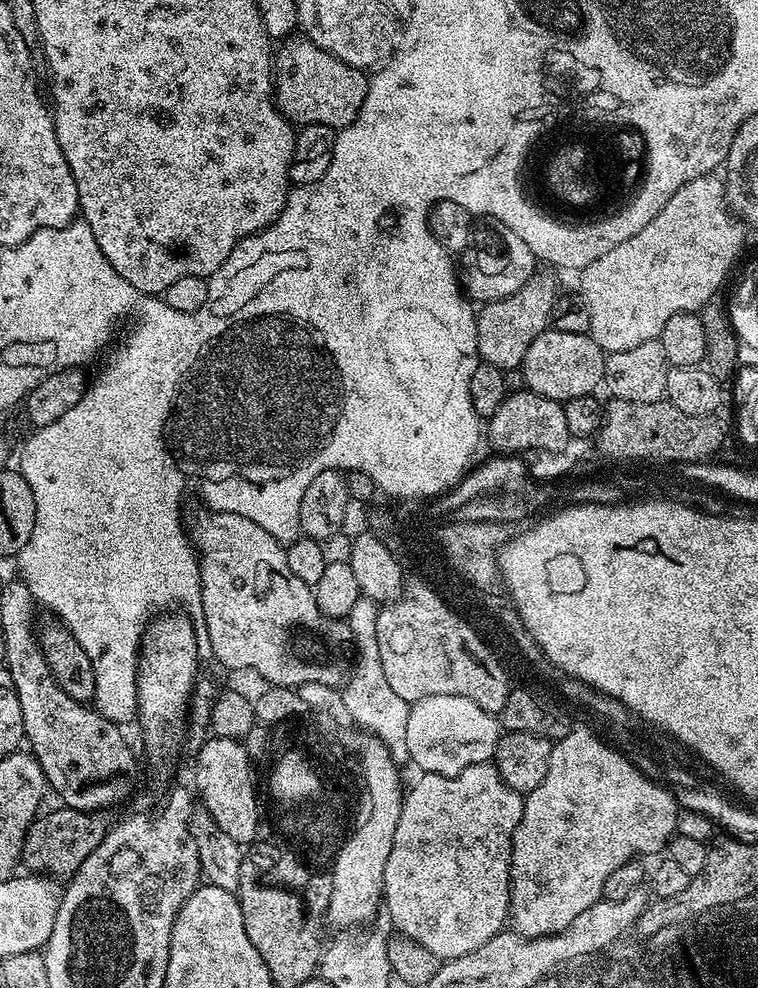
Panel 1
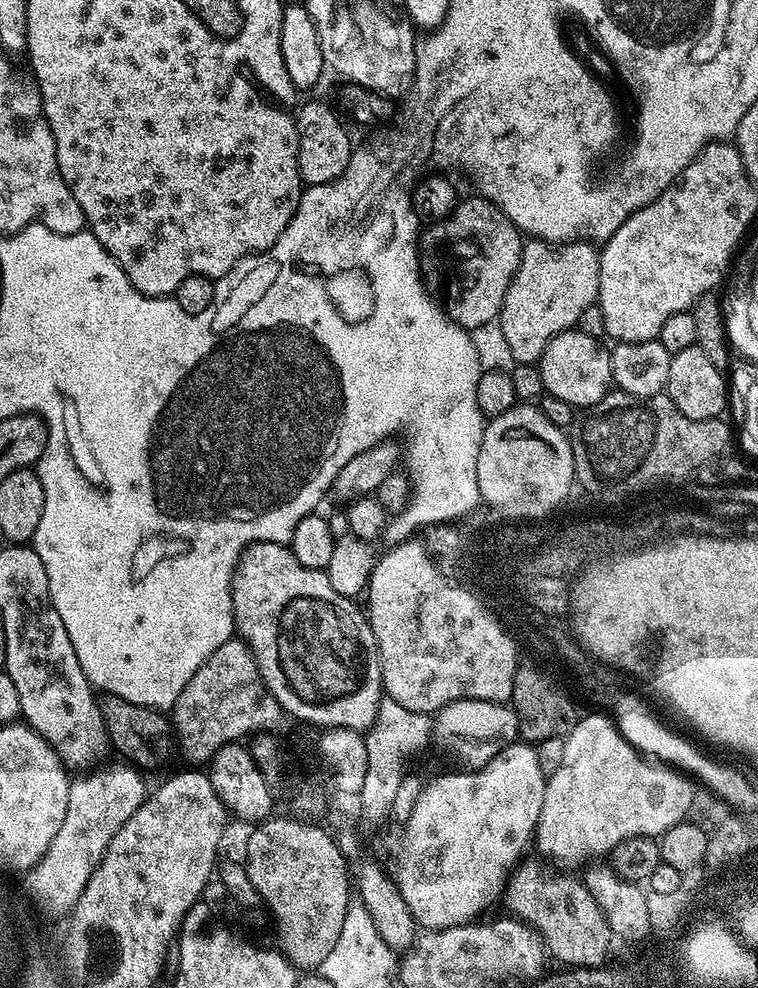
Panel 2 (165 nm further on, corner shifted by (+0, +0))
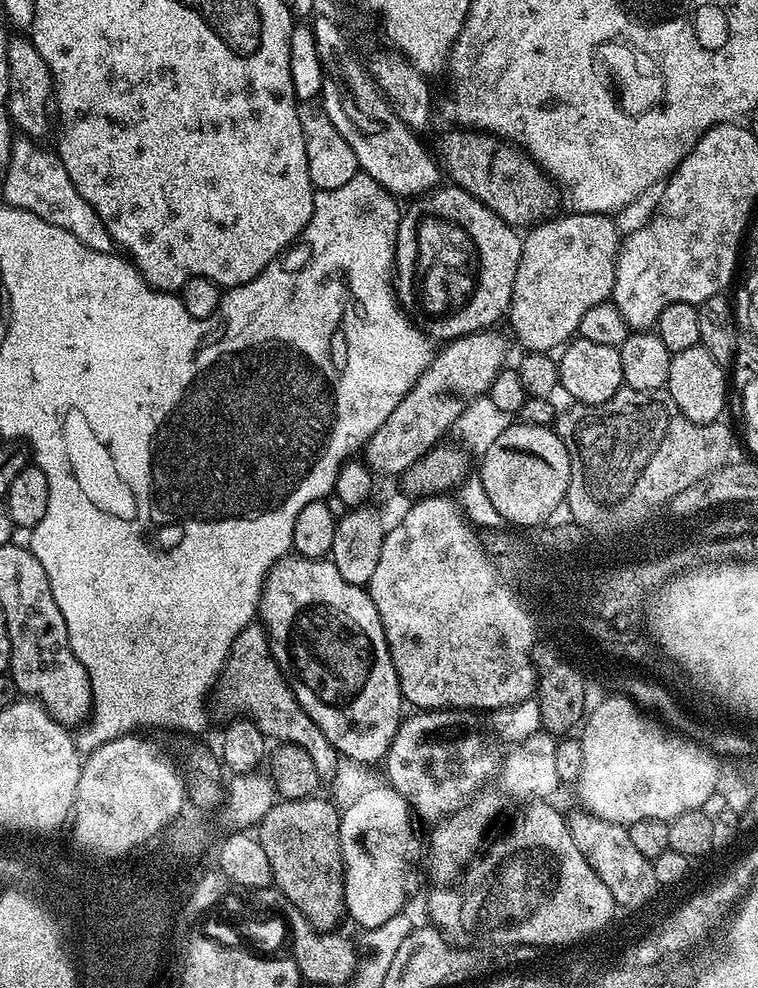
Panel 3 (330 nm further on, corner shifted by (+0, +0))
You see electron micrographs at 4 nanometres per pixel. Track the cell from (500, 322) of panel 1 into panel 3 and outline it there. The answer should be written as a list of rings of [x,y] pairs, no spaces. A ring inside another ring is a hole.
[[[577,211],[571,215],[549,218],[527,229],[522,236],[522,254],[518,258],[518,274],[514,274],[510,317],[521,346],[528,352],[551,353],[552,348],[559,349],[569,343],[580,331],[582,314],[586,314],[590,306],[598,306],[612,298],[622,233],[611,215]]]

